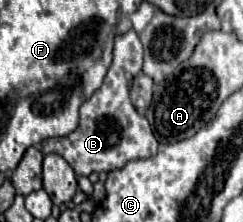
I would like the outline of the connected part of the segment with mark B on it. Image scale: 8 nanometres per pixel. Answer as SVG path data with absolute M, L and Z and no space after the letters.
M134 30L122 34L114 42L114 60L104 78L104 84L80 106L80 124L74 132L62 138L50 138L42 142L42 152L60 154L78 176L90 176L92 172L112 172L124 168L126 162L138 158L150 158L156 154L156 138L148 120L140 116L130 100L130 86L136 74L142 72L142 44Z

